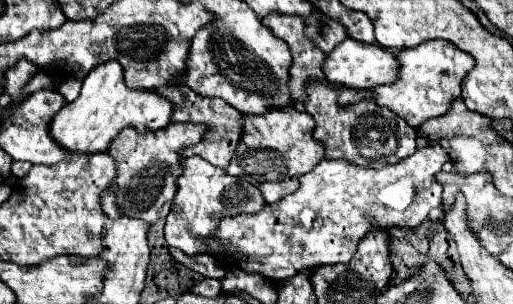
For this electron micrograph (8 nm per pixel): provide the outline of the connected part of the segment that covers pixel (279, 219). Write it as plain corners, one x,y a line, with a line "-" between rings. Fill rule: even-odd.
432,143
420,147
414,155
400,159
396,165
388,165
384,169
356,167
348,161
320,161
310,173
300,177
300,187
296,193
286,195
284,199
264,205
258,213
252,215
236,215
232,219
220,221
220,231
216,231
216,239
222,243
226,255
240,255
236,265
242,271
258,273
268,277
270,281
280,281
296,275
300,269
312,269
318,265
334,265
348,263
360,239
372,229
412,229
428,219
430,209
440,207
442,187
436,181
436,173
448,161
448,153
440,143

